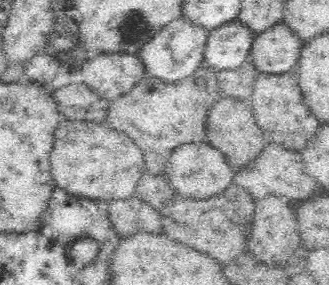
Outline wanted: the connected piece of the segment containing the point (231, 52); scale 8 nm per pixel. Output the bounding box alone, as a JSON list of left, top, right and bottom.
[205,19,255,71]

